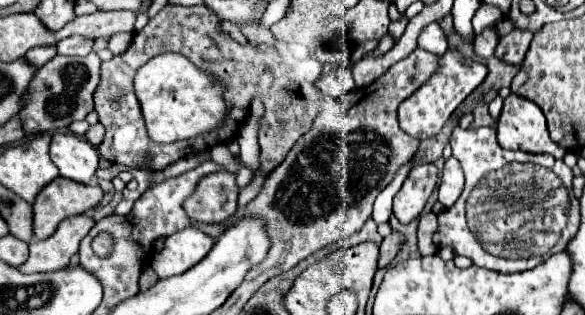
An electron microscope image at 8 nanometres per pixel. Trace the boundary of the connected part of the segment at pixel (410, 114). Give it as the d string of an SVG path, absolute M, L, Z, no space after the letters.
M448 49L442 55L436 73L418 91L414 91L404 103L400 103L398 123L402 131L416 139L428 139L436 135L444 127L448 117L454 113L454 109L484 81L486 75L488 75L486 65L464 57L458 49Z

